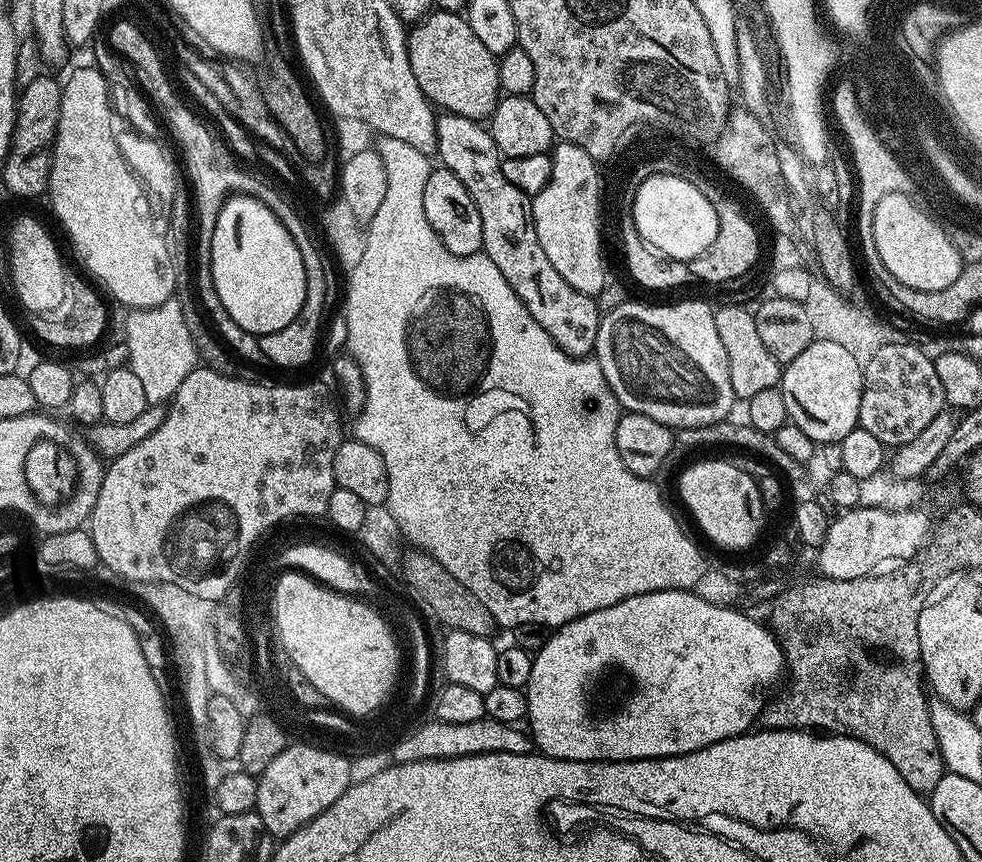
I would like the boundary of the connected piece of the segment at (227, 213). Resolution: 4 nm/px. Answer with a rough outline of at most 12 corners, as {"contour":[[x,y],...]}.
{"contour":[[251,195],[222,205],[214,290],[257,338],[293,322],[306,271]]}

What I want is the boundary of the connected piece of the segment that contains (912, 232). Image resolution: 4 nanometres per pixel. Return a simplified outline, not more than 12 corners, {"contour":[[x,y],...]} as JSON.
{"contour":[[908,200],[874,210],[886,270],[914,290],[942,290],[956,252]]}

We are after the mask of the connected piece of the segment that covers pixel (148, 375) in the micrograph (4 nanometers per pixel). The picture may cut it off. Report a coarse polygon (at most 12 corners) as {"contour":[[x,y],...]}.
{"contour":[[134,320],[127,365],[149,403],[200,362],[180,320]]}

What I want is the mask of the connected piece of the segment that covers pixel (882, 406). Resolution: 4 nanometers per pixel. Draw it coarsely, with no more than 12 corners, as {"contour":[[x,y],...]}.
{"contour":[[886,342],[863,369],[859,427],[908,444],[945,409],[936,363]]}

